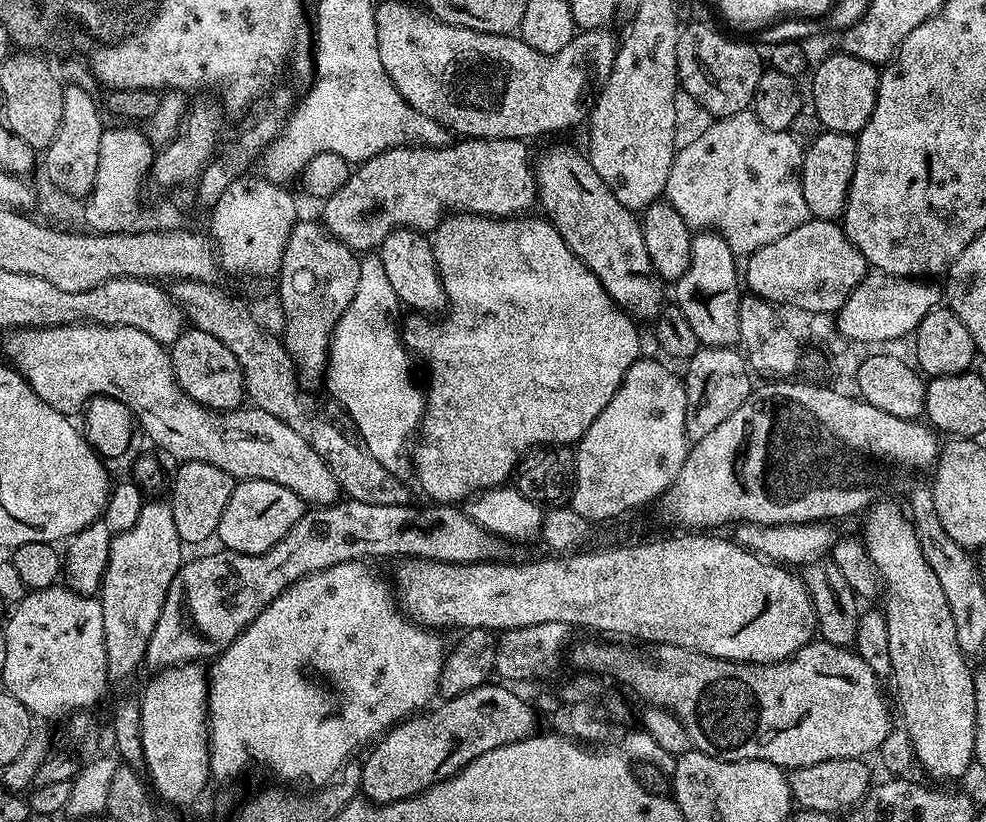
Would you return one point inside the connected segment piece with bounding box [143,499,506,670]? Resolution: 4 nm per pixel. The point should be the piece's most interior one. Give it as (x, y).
(212, 599)

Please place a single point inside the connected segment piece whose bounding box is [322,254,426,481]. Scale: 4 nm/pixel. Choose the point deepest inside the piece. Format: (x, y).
(369, 373)

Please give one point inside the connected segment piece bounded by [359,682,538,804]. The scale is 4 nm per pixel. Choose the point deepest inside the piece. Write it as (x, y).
(419, 752)

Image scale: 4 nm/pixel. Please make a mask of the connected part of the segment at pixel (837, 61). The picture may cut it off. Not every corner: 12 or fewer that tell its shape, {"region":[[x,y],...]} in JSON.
{"region":[[836,50],[813,67],[810,108],[858,134],[878,98],[877,65]]}

